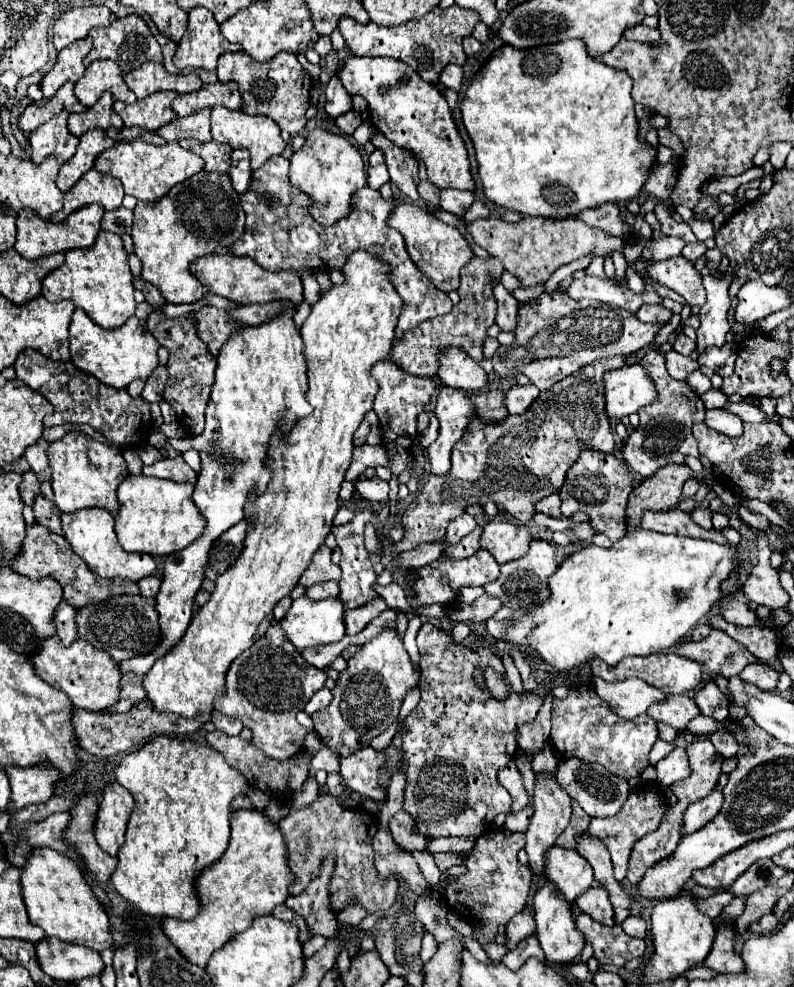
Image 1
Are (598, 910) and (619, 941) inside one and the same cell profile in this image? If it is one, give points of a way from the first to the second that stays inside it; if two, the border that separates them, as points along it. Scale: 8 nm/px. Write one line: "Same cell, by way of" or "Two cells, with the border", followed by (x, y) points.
Two cells, with the border (577, 912), (588, 914), (595, 922), (603, 926), (612, 928), (616, 925)

